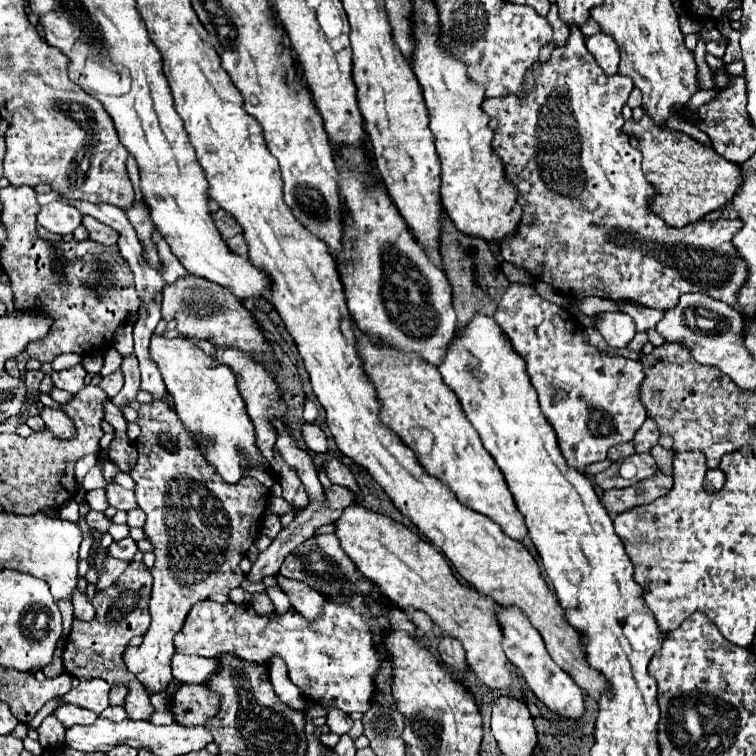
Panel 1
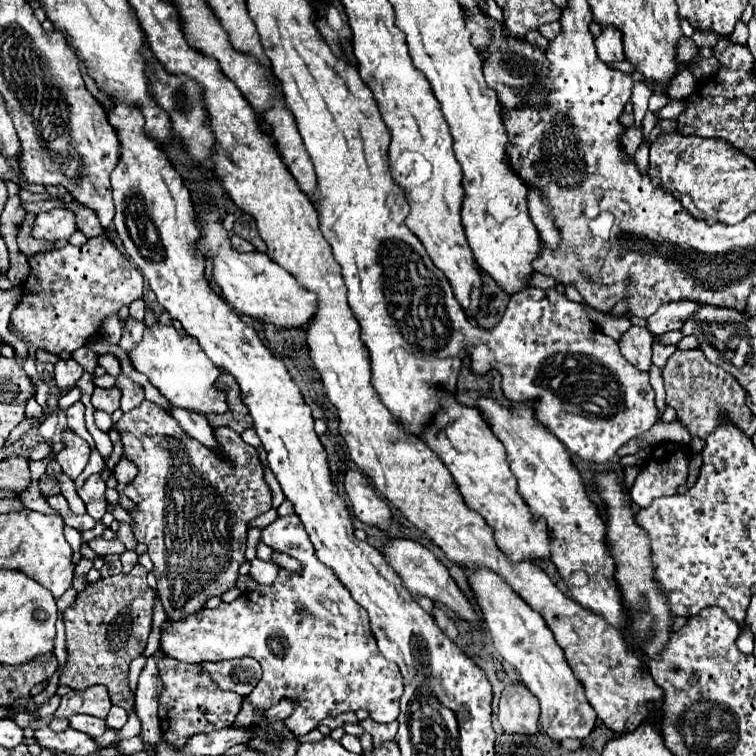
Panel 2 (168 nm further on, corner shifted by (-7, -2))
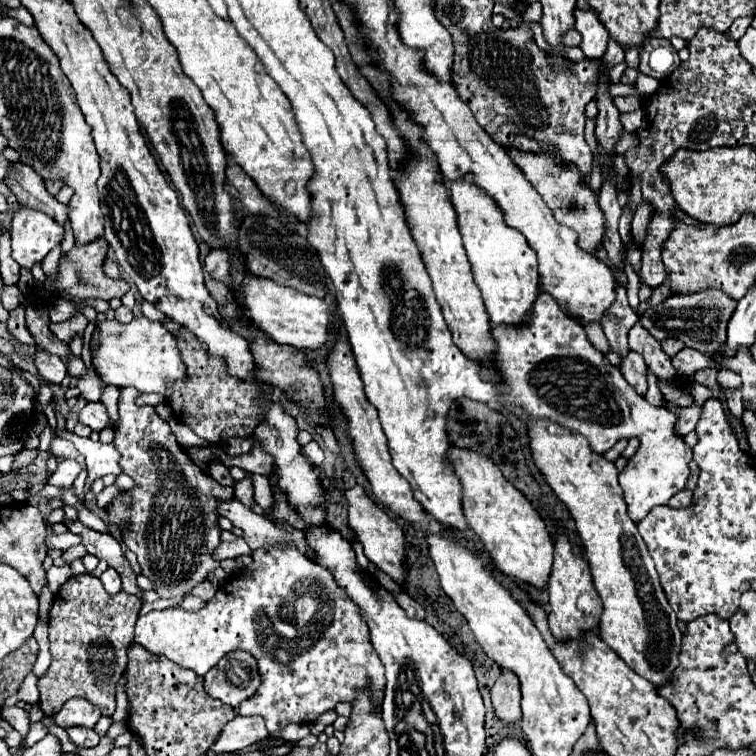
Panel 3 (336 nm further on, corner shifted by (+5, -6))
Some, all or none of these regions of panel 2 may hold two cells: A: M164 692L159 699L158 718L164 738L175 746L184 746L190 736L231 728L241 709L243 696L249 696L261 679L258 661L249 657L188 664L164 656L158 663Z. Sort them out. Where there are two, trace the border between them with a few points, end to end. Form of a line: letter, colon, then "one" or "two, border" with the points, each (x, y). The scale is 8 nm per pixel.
A: two, border (198, 666), (222, 689), (231, 690), (242, 696)

